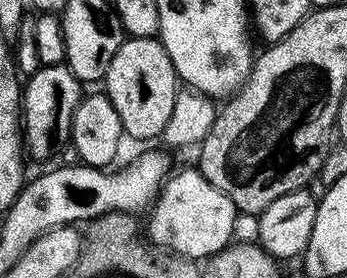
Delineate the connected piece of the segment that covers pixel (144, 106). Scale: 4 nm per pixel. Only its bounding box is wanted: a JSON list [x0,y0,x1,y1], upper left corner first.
[102,37,178,139]

